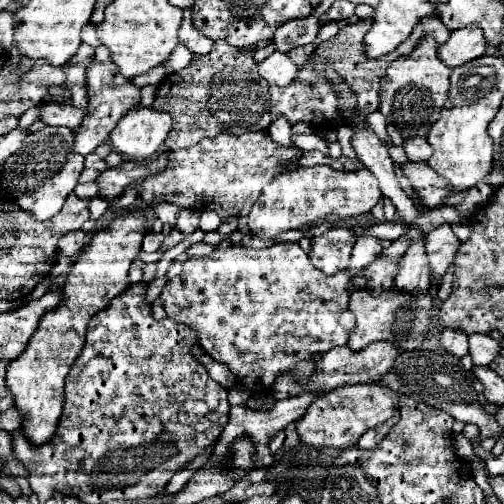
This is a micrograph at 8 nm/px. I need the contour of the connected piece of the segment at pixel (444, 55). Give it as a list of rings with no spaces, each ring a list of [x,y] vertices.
[[[478,26],[458,28],[450,34],[450,40],[438,46],[438,58],[450,66],[458,68],[486,52],[486,40]]]

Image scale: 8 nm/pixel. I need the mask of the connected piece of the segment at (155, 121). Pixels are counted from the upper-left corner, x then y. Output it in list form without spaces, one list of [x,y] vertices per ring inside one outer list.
[[[154,108],[130,110],[110,132],[110,144],[128,160],[144,160],[156,154],[172,130],[172,116]]]

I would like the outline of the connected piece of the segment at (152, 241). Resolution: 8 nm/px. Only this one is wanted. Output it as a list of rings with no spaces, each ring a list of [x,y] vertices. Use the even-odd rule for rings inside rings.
[[[166,224],[164,225],[164,230],[160,233],[148,231],[143,238],[142,247],[141,247],[142,251],[147,253],[152,253],[157,251],[170,230],[171,226]]]

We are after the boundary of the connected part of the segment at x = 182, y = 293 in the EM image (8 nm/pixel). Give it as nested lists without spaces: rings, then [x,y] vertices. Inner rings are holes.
[[[276,242],[274,246],[260,250],[228,246],[218,248],[208,256],[188,258],[184,262],[182,274],[168,280],[160,298],[168,318],[194,328],[204,352],[226,364],[242,384],[252,386],[252,392],[258,392],[258,384],[270,388],[274,378],[284,372],[294,372],[296,380],[306,380],[316,368],[310,358],[312,354],[328,352],[330,348],[344,346],[348,342],[348,336],[355,328],[355,317],[348,312],[348,286],[354,276],[364,276],[368,280],[366,288],[374,294],[380,294],[382,290],[394,286],[396,272],[396,262],[376,260],[354,274],[342,270],[334,276],[326,276],[324,272],[318,272],[310,264],[310,256],[292,242]]]

